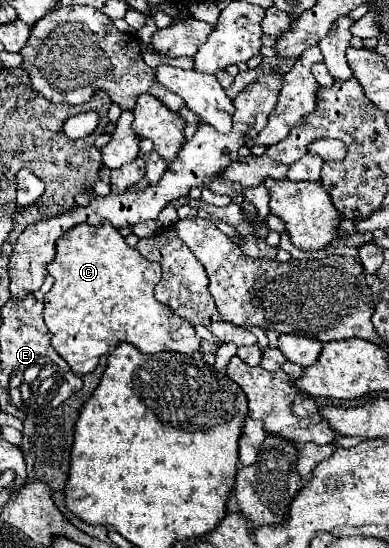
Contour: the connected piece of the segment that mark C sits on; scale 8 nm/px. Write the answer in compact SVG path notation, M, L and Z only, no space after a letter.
M77 225L71 231L65 231L57 239L57 253L51 263L47 263L47 273L55 279L53 289L45 295L45 323L53 333L51 345L53 349L69 363L73 373L85 375L91 373L99 359L107 355L117 343L131 343L139 351L153 355L159 351L177 351L185 355L193 355L199 349L201 339L197 337L193 325L189 321L175 315L167 305L159 303L153 297L153 289L161 279L161 265L145 259L137 249L129 247L121 233L111 225Z

